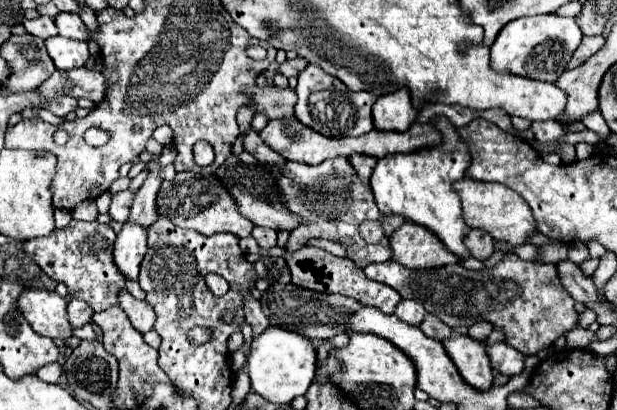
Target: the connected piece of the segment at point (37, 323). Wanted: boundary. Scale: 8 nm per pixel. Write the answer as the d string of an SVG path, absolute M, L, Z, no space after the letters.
M28 287L18 299L18 309L38 335L60 341L72 337L74 329L68 321L66 301L56 291Z

